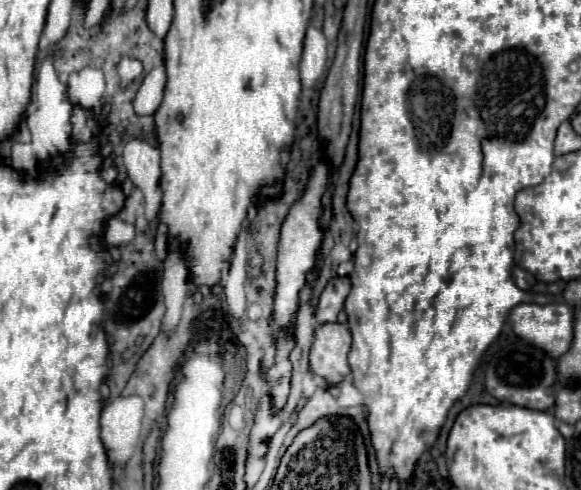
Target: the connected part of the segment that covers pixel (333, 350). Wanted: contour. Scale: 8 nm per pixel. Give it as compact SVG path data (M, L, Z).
M322 324L316 330L314 344L310 348L310 368L314 374L328 380L328 384L340 384L348 374L348 352L352 346L352 334L344 324Z

